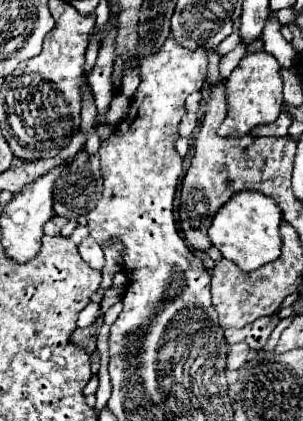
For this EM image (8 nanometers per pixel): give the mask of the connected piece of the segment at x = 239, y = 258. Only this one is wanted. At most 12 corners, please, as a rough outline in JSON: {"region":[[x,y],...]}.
{"region":[[246,190],[218,210],[208,234],[238,268],[280,256],[282,210]]}

